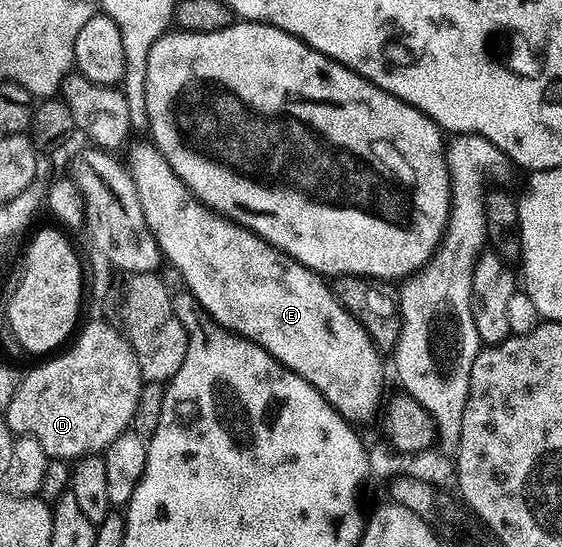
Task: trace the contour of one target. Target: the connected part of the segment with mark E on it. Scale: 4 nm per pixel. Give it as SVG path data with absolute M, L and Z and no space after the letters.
M151 143L145 145L136 145L128 153L128 161L126 160L126 168L128 174L132 176L132 182L136 188L136 194L140 200L142 213L145 216L146 223L153 233L154 239L157 241L157 247L163 253L163 260L180 272L180 277L185 281L187 292L193 293L196 302L203 307L214 320L222 327L226 327L231 333L236 333L240 337L244 337L247 341L258 343L258 347L265 349L271 357L278 359L278 363L282 363L290 371L294 371L298 375L302 375L302 379L306 379L319 393L321 393L326 401L337 409L338 412L346 418L347 421L359 423L359 421L368 421L376 412L381 412L382 401L380 405L380 396L384 393L384 361L381 350L370 339L368 332L360 326L358 319L354 319L354 315L350 315L346 311L346 307L342 304L336 294L332 292L329 282L325 280L319 273L315 273L312 269L307 269L302 263L295 261L290 255L286 255L280 249L276 249L269 243L263 241L261 237L252 232L250 229L244 229L238 223L234 223L230 218L222 216L221 213L215 213L210 207L206 207L191 193L186 187L186 183L182 183L182 179L178 175L174 175L174 167L170 167L170 163L166 163L166 159L162 155L162 151L158 151L156 146Z

